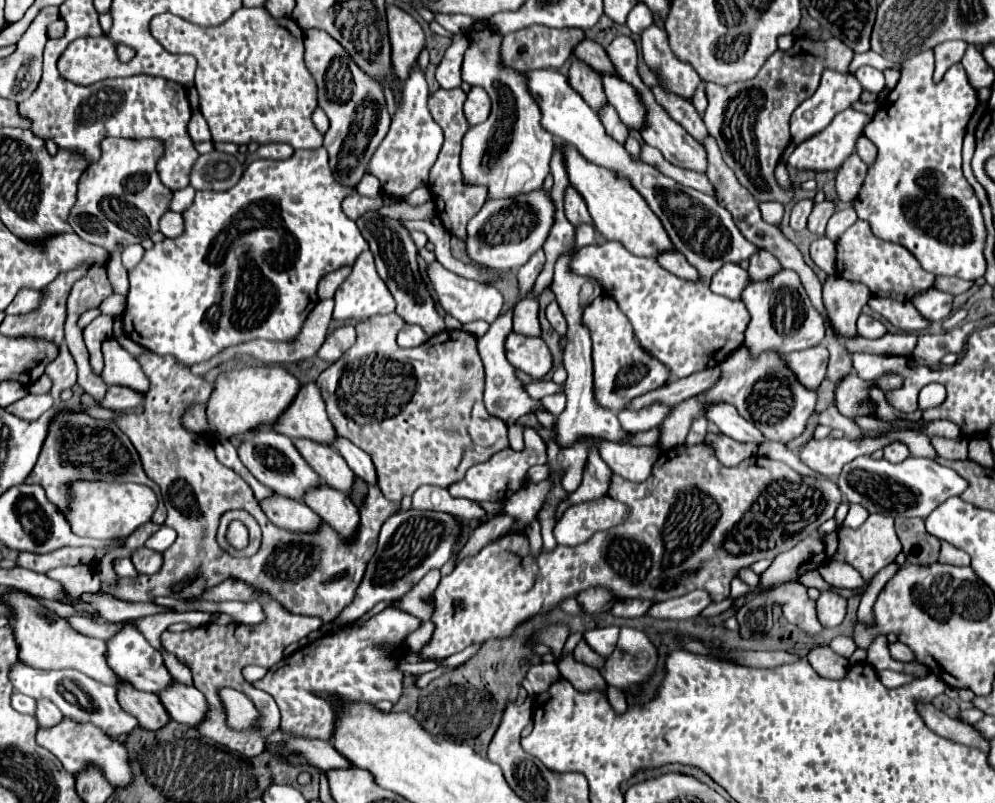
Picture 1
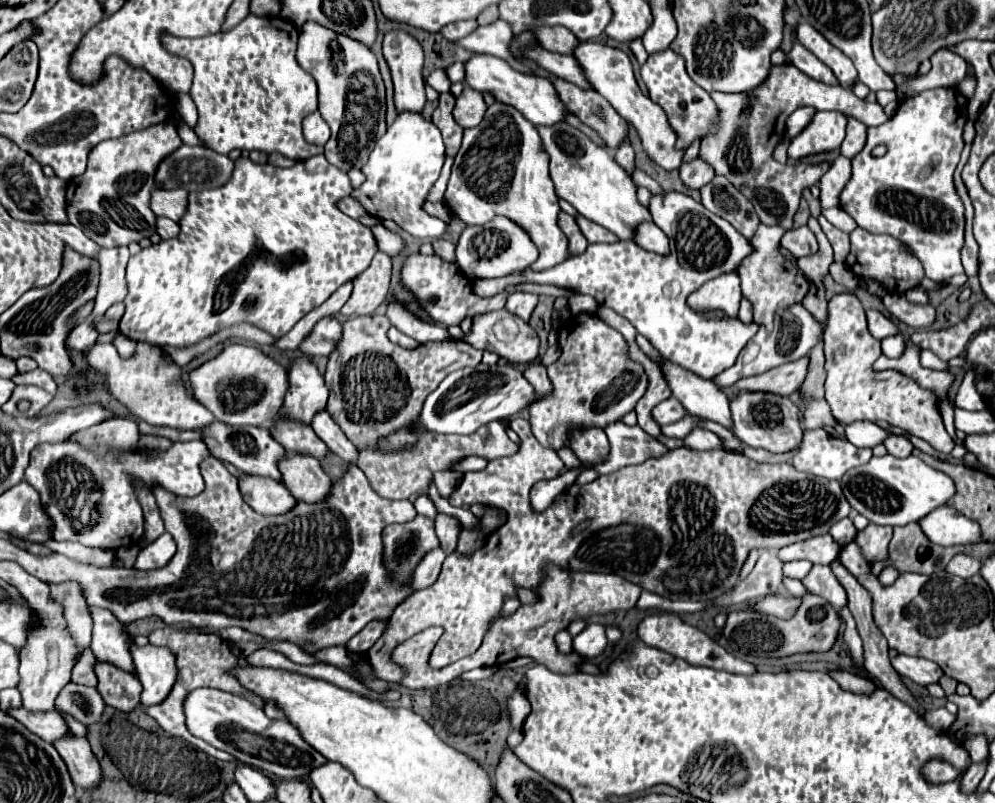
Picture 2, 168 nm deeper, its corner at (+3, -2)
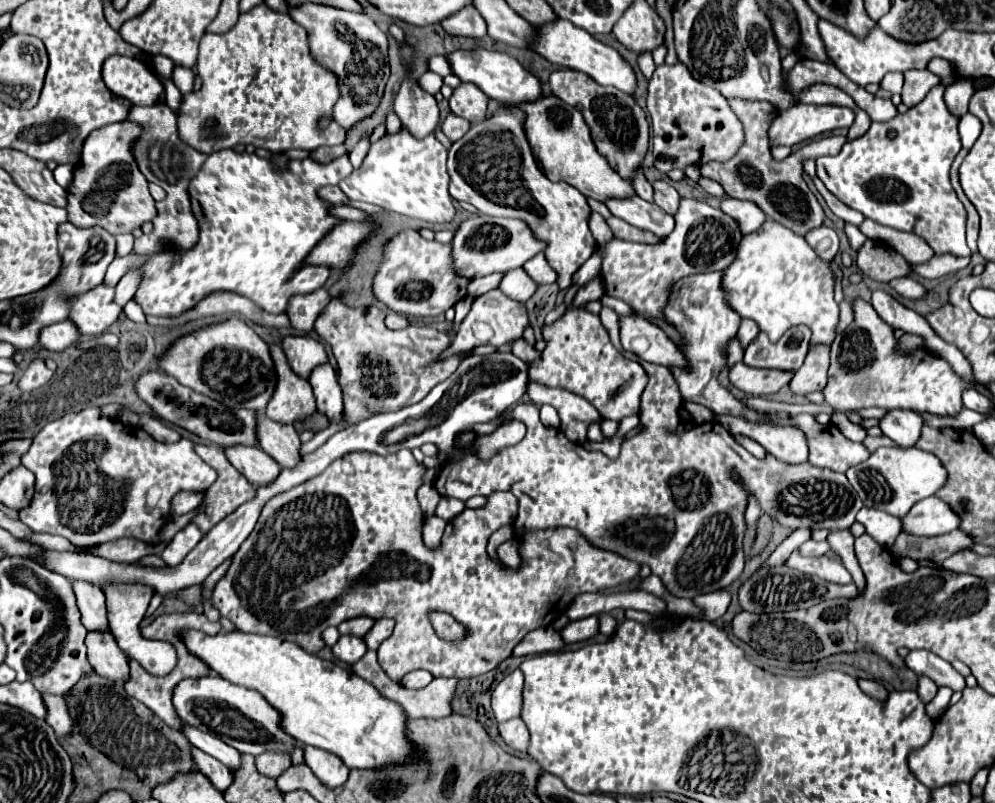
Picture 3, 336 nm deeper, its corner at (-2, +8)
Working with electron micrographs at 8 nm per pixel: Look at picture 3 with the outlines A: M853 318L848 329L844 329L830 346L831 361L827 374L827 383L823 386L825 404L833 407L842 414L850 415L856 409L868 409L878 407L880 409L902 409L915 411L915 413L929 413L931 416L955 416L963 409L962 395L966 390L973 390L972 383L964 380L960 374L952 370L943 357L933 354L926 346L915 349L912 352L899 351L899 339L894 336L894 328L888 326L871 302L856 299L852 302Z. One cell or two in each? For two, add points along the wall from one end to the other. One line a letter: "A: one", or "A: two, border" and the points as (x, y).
A: one

